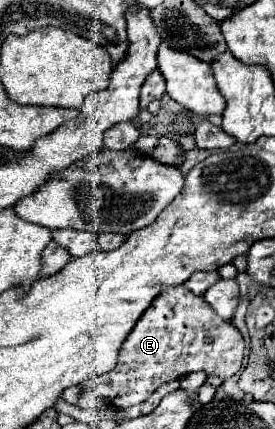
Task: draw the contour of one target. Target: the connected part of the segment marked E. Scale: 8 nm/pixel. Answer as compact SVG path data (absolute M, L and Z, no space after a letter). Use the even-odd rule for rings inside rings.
M180 285L178 289L166 289L146 309L142 321L126 337L116 367L102 377L84 381L80 387L92 389L116 409L126 409L146 401L162 383L182 379L192 371L206 371L206 375L216 375L226 381L240 369L242 359L244 339L240 331L230 321L222 321L202 297Z

